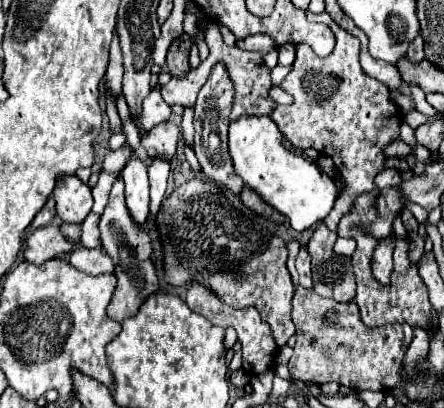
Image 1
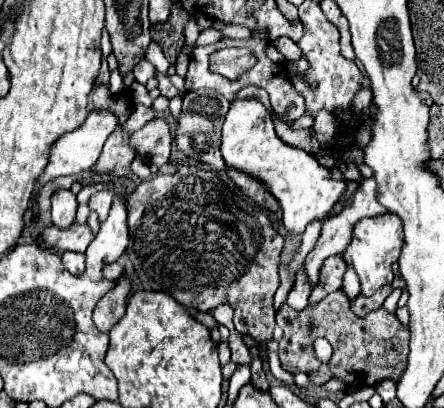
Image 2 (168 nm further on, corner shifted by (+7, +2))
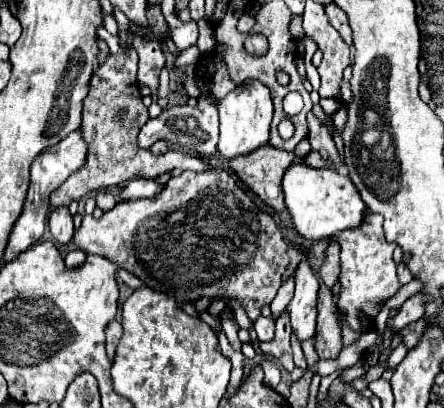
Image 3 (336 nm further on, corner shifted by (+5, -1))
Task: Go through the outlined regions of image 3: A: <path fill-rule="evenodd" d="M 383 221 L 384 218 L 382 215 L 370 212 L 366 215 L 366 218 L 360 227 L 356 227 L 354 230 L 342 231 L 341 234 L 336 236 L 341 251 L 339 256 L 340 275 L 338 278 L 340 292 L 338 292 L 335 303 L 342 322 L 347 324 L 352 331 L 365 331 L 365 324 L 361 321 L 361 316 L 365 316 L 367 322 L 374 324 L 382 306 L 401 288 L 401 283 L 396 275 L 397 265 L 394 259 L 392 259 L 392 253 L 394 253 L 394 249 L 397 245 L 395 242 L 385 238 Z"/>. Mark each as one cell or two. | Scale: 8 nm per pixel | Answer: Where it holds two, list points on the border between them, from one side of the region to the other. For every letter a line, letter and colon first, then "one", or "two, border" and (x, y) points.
A: one

